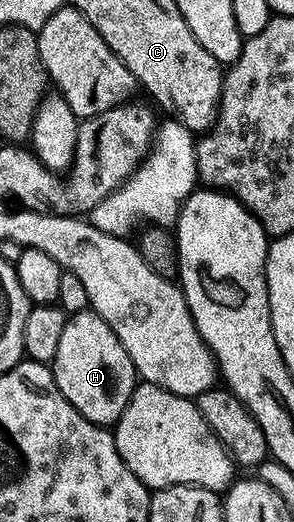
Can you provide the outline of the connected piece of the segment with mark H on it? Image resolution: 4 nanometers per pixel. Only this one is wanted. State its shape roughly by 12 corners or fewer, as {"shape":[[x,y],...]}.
{"shape":[[91,308],[69,317],[50,365],[95,426],[117,422],[136,366]]}

